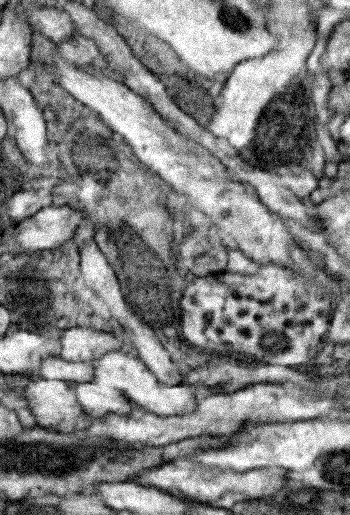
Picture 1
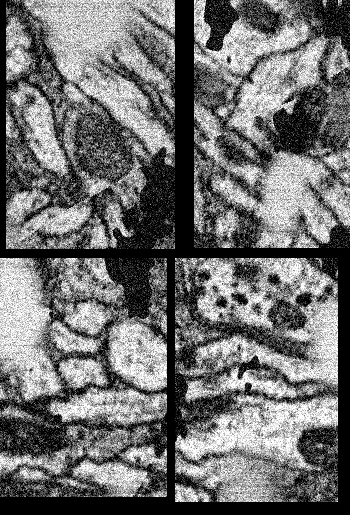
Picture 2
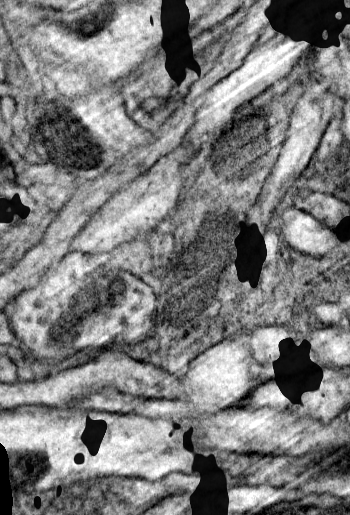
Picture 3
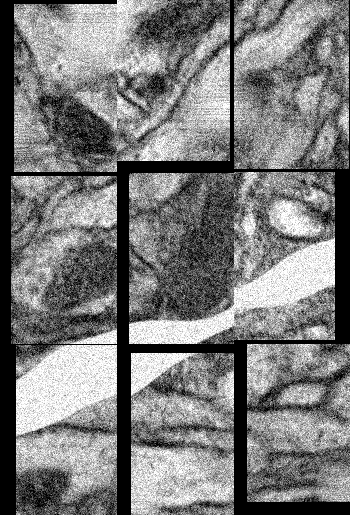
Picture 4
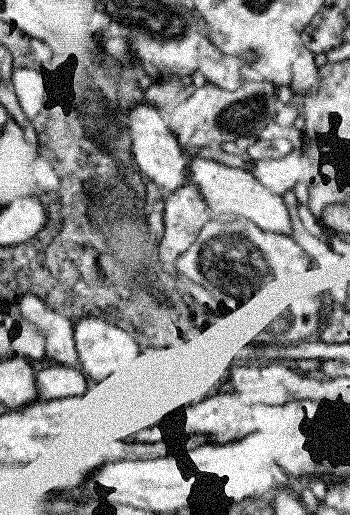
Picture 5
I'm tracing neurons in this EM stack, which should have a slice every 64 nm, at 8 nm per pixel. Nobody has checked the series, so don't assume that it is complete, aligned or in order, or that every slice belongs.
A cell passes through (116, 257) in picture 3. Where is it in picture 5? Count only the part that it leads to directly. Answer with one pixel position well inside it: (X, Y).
(185, 213)

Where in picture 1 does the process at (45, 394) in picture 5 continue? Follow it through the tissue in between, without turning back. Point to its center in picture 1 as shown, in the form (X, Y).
(97, 399)

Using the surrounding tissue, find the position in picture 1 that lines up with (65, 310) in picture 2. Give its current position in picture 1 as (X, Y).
(49, 337)

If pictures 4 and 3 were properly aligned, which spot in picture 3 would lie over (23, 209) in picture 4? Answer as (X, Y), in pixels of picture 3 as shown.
(27, 235)

